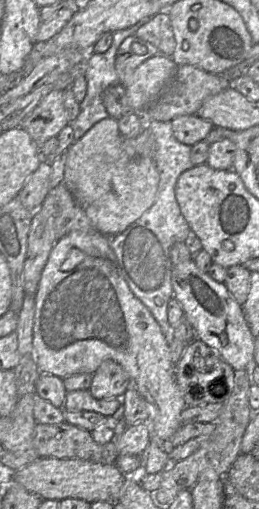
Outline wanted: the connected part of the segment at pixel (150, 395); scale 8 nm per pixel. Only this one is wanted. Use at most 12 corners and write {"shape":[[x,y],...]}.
{"shape":[[97,230],[58,240],[35,294],[41,374],[119,364],[148,407],[141,473],[187,408],[170,345]]}

